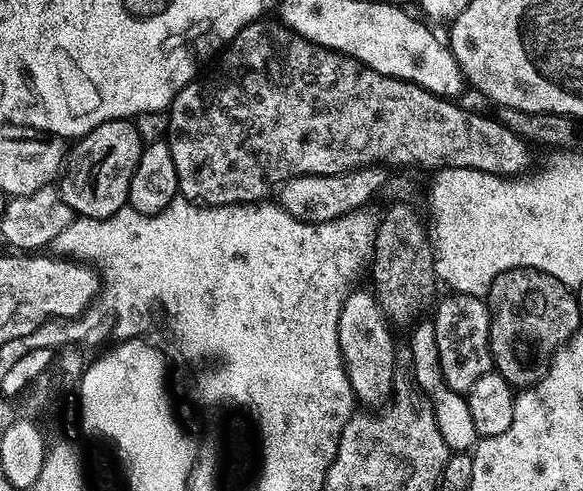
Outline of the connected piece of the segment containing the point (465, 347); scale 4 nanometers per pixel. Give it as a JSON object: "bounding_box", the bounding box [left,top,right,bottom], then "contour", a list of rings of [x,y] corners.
{"bounding_box":[432,292,492,395],"contour":[[[455,292],[447,293],[447,298],[439,297],[432,310],[432,323],[435,328],[436,347],[439,353],[440,372],[447,381],[448,388],[460,395],[480,380],[480,376],[491,373],[492,359],[490,357],[490,307],[481,297]]]}

